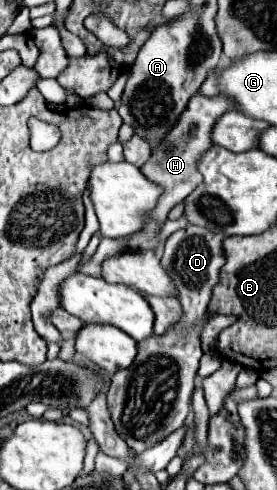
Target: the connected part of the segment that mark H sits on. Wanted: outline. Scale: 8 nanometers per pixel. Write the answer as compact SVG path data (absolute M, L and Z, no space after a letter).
M196 93L188 107L184 109L184 113L180 115L178 123L174 125L174 129L166 135L166 139L158 145L158 149L150 155L150 159L142 165L142 173L164 187L164 193L154 209L154 213L150 213L148 221L164 221L168 211L184 201L184 197L188 197L188 193L192 193L192 189L200 183L200 171L198 171L198 161L200 157L212 147L212 125L216 125L216 121L228 111L232 109L232 101L228 101L228 97L206 97L202 93Z

